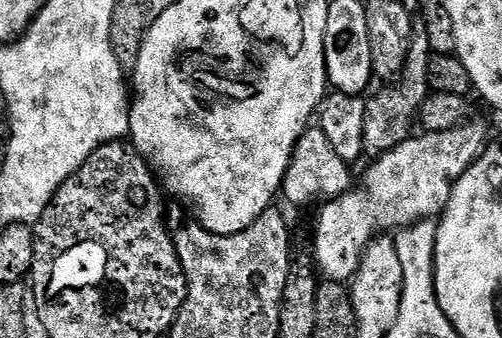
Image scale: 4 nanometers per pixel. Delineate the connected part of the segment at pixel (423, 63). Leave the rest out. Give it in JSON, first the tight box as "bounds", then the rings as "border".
{"bounds":[364,17,432,159],"border":[[[421,17],[414,18],[411,49],[398,81],[366,100],[364,117],[364,154],[371,159],[380,158],[412,136],[411,127],[420,114],[421,106],[431,92],[427,81],[427,66],[432,55],[426,25]]]}

